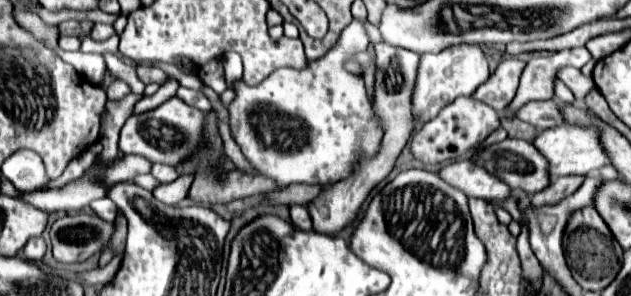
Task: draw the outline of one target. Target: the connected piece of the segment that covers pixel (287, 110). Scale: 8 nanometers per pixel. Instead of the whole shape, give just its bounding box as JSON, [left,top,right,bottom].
[230,18,384,186]

